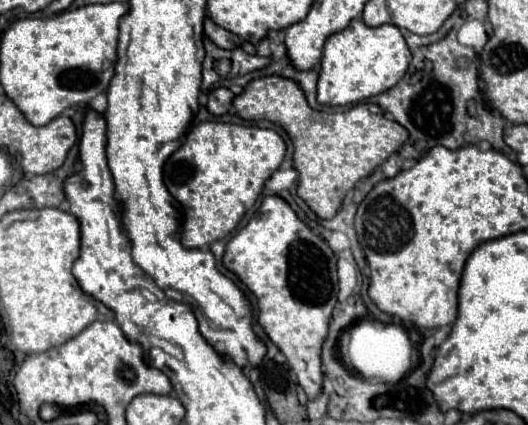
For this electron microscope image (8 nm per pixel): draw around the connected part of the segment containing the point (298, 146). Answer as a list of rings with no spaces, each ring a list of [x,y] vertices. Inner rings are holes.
[[[263,76],[249,82],[243,94],[235,96],[233,106],[245,120],[271,120],[293,140],[295,170],[299,172],[297,194],[319,218],[333,218],[345,194],[397,152],[409,138],[409,132],[395,120],[389,120],[381,106],[373,102],[357,104],[345,112],[319,112],[307,104],[305,92],[295,80],[281,76]]]

